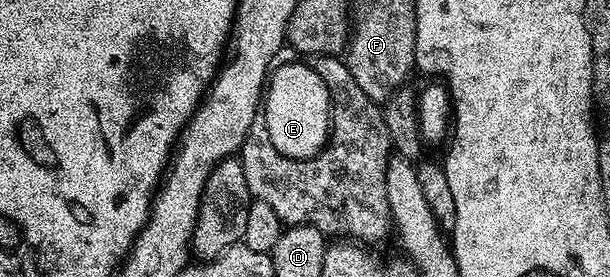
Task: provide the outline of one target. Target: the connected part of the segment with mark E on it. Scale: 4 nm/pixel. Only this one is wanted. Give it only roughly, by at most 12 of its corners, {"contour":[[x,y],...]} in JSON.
{"contour":[[281,64],[262,104],[267,143],[289,161],[327,145],[329,89]]}

